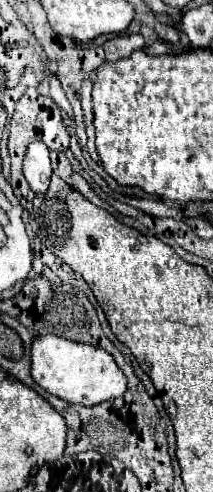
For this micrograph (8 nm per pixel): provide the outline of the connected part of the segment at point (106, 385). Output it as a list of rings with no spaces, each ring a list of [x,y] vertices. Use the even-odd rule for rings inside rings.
[[[58,335],[36,337],[32,343],[32,379],[48,393],[74,405],[100,405],[110,399],[124,397],[128,385],[114,357],[92,345],[76,343]]]

